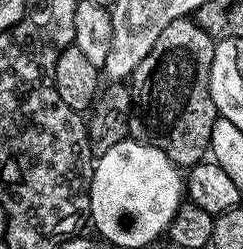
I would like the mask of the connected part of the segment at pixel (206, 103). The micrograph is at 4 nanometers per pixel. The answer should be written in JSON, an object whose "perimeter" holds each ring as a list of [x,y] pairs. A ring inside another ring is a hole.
{"perimeter":[[[192,17],[180,18],[155,40],[155,48],[131,75],[133,108],[129,115],[132,137],[167,152],[176,166],[188,168],[206,161],[211,128],[219,117],[211,98],[209,77],[215,40]]]}

